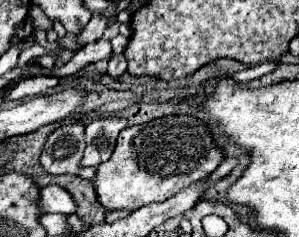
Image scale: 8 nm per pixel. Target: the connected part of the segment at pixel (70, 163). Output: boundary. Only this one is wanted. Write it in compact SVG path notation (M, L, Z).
M60 126L46 140L44 152L40 156L42 168L48 174L78 174L92 180L94 168L84 168L80 164L84 152L84 126Z

